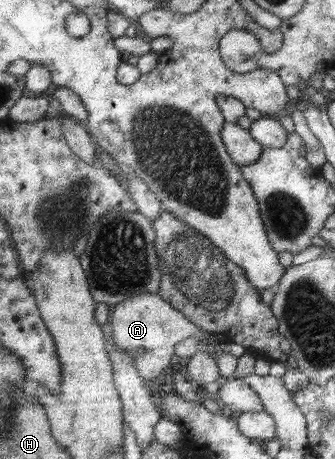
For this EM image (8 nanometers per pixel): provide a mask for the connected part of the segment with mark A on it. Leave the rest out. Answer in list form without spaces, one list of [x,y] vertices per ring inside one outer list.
[[[138,294],[134,298],[118,302],[112,308],[112,318],[107,322],[111,324],[110,334],[114,346],[132,357],[139,375],[148,388],[152,384],[158,384],[152,380],[156,380],[160,372],[170,364],[170,360],[174,360],[174,346],[191,337],[202,337],[202,332],[191,320],[184,318],[184,315],[157,294]]]

